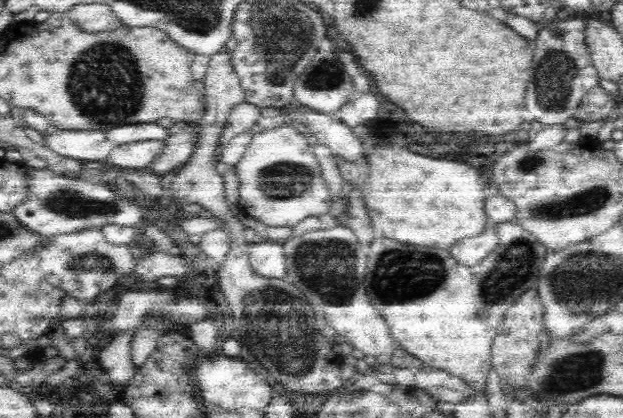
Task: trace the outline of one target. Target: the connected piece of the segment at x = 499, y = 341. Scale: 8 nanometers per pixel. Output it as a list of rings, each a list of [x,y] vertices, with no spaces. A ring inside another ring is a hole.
[[[529,288],[521,296],[515,298],[515,302],[505,310],[503,320],[501,320],[499,332],[495,333],[493,344],[491,344],[490,364],[495,366],[499,376],[507,381],[513,388],[521,388],[525,384],[525,375],[536,353],[535,348],[539,344],[537,332],[543,328],[543,310],[541,310],[541,300],[537,290]]]

